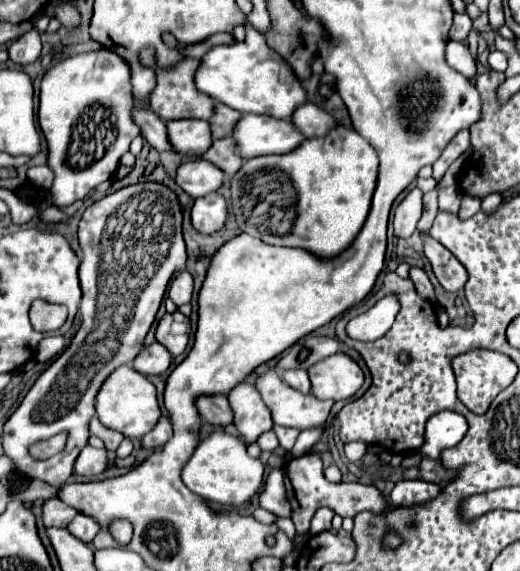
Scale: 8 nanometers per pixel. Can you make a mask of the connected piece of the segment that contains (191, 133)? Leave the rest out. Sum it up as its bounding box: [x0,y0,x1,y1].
[167,120,211,158]

